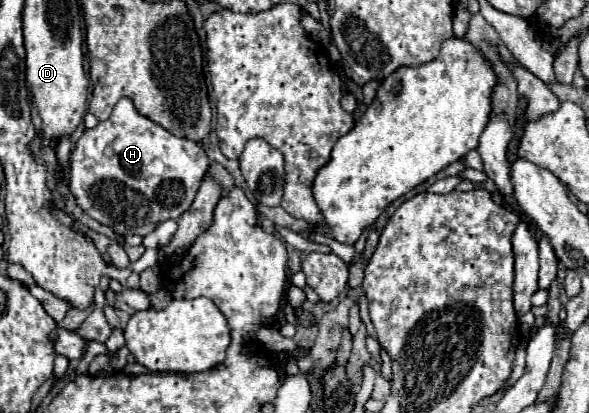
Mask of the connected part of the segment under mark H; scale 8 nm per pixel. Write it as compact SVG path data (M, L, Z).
M122 97L106 121L94 129L84 129L70 155L70 191L78 207L102 225L112 227L120 235L148 235L166 219L178 219L190 209L194 195L208 171L208 155L204 147L186 137L176 137L156 121L136 111L132 99Z

